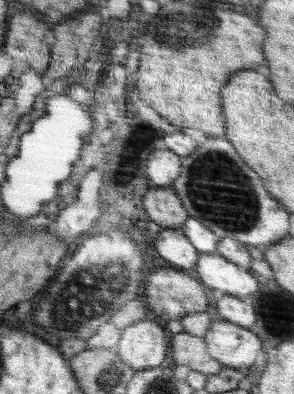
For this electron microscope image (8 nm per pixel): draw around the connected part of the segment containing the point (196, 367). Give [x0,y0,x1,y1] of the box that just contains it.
[171,332,223,377]

